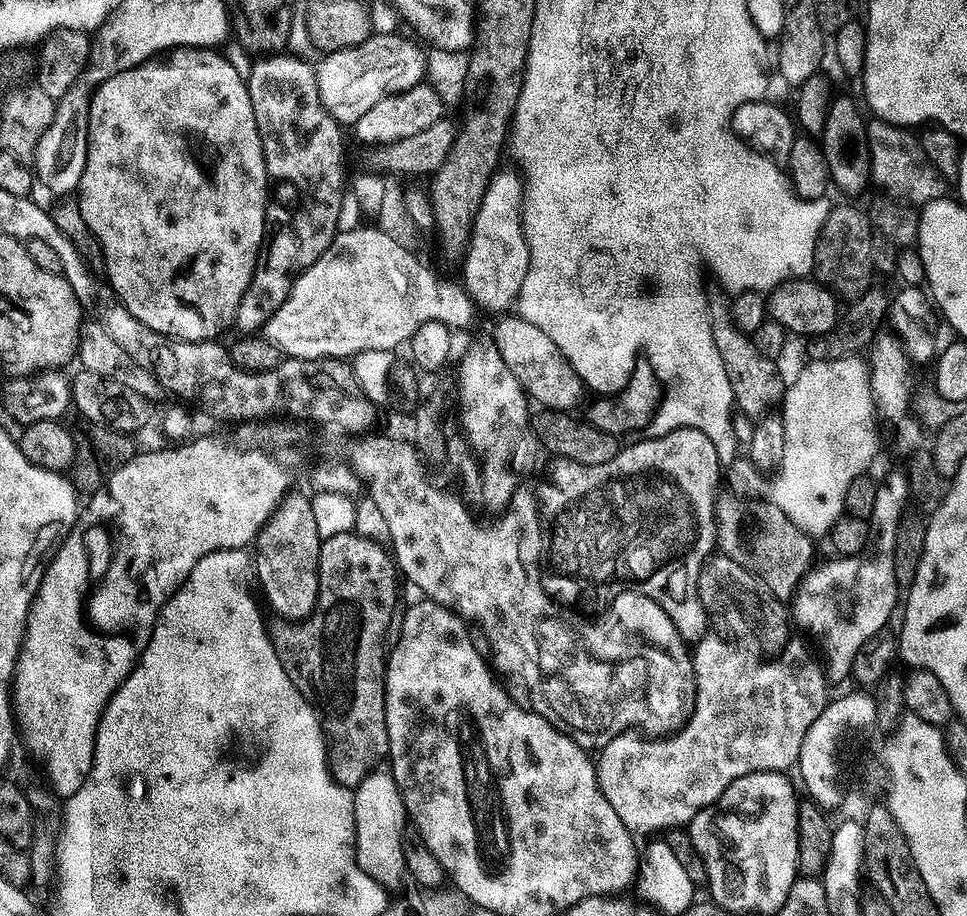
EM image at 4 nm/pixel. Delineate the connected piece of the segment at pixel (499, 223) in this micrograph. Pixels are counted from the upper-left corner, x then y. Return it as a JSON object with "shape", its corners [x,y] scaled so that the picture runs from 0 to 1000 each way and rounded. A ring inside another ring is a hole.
{"shape":[[[514,187],[505,200],[503,212],[488,248],[484,274],[478,284],[480,306],[478,313],[488,326],[489,333],[501,341],[524,342],[525,335],[538,325],[540,308],[544,308],[544,295],[548,277],[544,269],[542,251],[538,243],[538,228],[542,226],[542,198],[533,187]]]}

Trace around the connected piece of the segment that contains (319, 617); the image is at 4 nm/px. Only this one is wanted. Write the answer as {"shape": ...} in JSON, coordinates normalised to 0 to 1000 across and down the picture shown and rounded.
{"shape":[[[367,580],[363,581],[355,581],[354,583],[345,583],[344,585],[336,585],[332,588],[331,592],[331,647],[328,653],[328,667],[322,668],[317,674],[308,678],[300,678],[296,676],[285,675],[284,678],[280,678],[277,681],[277,693],[281,697],[281,704],[283,705],[283,710],[287,714],[287,718],[292,723],[292,727],[296,731],[296,736],[300,740],[300,745],[304,745],[304,749],[311,755],[311,758],[319,763],[319,767],[323,770],[323,772],[327,775],[331,783],[331,796],[335,800],[335,823],[339,828],[339,843],[343,846],[343,853],[346,856],[352,856],[356,860],[361,862],[366,862],[373,854],[376,853],[377,848],[386,842],[392,834],[390,834],[393,830],[397,830],[401,824],[401,798],[399,797],[399,771],[397,770],[397,731],[399,728],[399,709],[403,703],[403,694],[401,699],[401,689],[406,689],[407,686],[407,677],[405,681],[405,668],[407,666],[407,659],[410,657],[410,633],[412,634],[412,621],[407,615],[406,608],[402,606],[399,602],[398,595],[397,598],[393,594],[388,594],[385,590],[380,590],[376,585],[368,585],[369,582]]]}

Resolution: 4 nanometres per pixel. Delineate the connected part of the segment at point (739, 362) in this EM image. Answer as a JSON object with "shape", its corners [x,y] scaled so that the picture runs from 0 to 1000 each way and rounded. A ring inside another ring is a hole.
{"shape":[[[737,335],[734,341],[736,350],[736,368],[738,378],[743,378],[743,388],[747,390],[747,400],[751,400],[751,413],[755,413],[755,426],[759,433],[759,441],[778,457],[778,461],[793,455],[798,445],[808,440],[813,427],[813,415],[807,412],[804,394],[784,386],[778,377],[777,366],[765,362],[759,357],[754,342]],[[798,445],[798,447],[797,447]]]}

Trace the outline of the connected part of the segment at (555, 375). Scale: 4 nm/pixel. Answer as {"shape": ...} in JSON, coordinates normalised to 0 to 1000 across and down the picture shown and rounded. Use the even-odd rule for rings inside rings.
{"shape":[[[537,345],[527,346],[520,346],[511,364],[513,377],[523,400],[526,400],[528,407],[536,413],[547,436],[553,440],[555,438],[557,444],[575,449],[595,449],[606,431],[604,416],[559,357],[552,356]]]}

